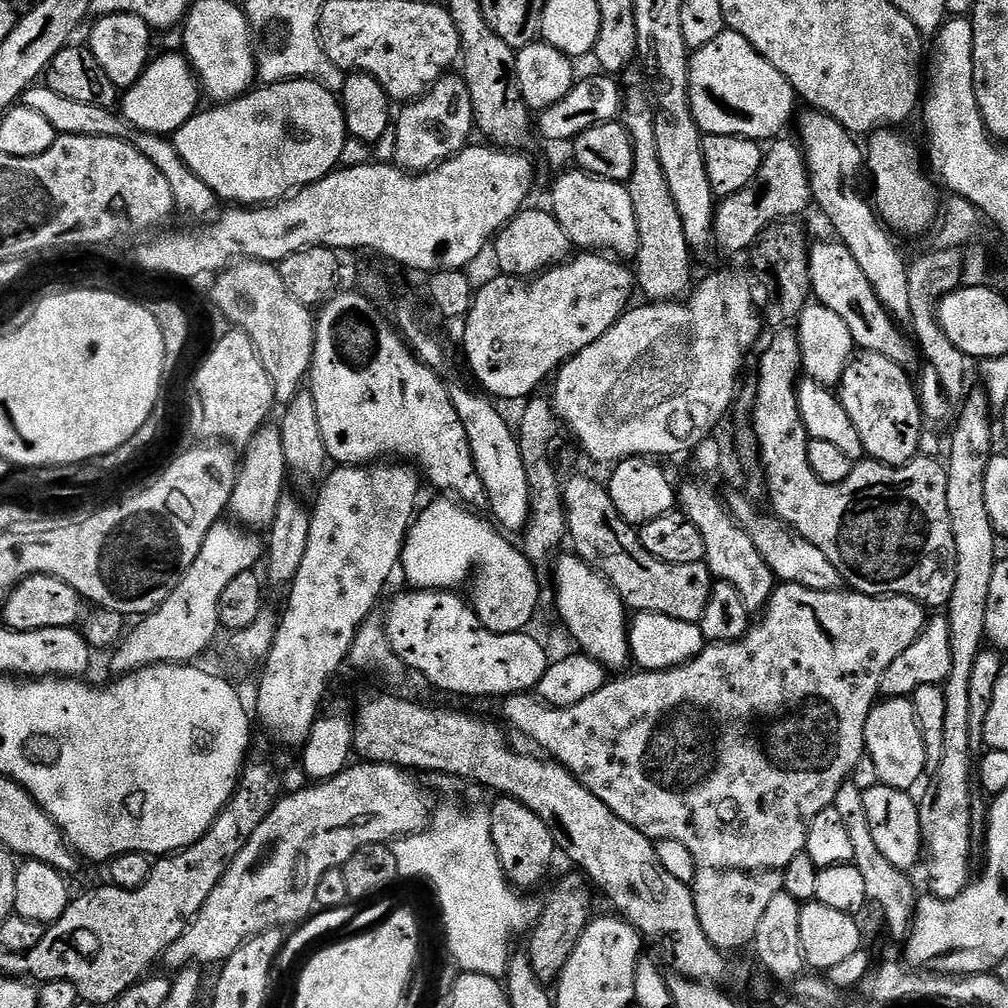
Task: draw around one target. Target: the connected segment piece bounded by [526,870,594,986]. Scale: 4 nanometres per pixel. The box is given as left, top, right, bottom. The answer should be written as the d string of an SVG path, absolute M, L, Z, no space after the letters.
M572 870L569 876L564 876L548 892L548 897L542 900L540 917L536 919L527 933L528 945L526 951L530 958L530 966L534 966L534 974L546 986L555 985L560 976L562 966L570 962L570 954L574 954L574 946L578 946L578 938L582 938L584 927L588 924L592 908L593 889L587 876Z

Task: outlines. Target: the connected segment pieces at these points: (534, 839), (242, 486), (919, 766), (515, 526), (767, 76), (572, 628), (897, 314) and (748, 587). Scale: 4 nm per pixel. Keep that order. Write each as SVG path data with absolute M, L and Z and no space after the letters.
M500 796L497 804L490 808L490 830L492 841L498 850L500 865L509 884L517 890L536 888L544 880L548 872L548 863L558 856L558 849L550 829L534 810L522 806L522 802L512 800L508 796Z
M279 427L260 428L243 452L244 460L242 456L227 511L230 516L232 512L231 519L235 523L249 530L264 530L274 522L274 510L278 510L278 502L286 491L286 481L289 479L286 450L282 450L282 434Z
M884 698L873 708L864 731L866 754L874 758L881 784L891 788L915 789L920 779L925 779L926 746L922 742L914 706L908 698Z
M453 387L452 405L454 410L458 410L458 418L462 418L462 430L466 430L466 438L470 442L470 454L474 458L476 473L478 478L482 478L482 486L486 490L487 511L492 512L491 519L505 533L523 533L528 524L530 486L520 441L513 425L511 428L504 421L503 414L495 408L497 405L483 391L472 388Z
M731 30L718 34L714 42L706 42L706 46L691 53L688 93L701 133L709 136L744 136L757 142L779 137L798 105L796 91L787 78L778 74L778 70L774 70L774 66L770 66L758 50L754 50L749 40Z
M560 554L555 557L552 576L556 579L556 608L560 611L560 620L568 627L572 640L583 655L594 658L604 665L605 669L624 668L632 660L632 651L628 645L629 613L624 607L622 598L610 586L600 573L594 571L581 556Z
M815 110L801 111L800 136L798 143L804 149L804 161L808 167L808 177L812 187L812 198L815 207L824 211L826 219L832 223L837 232L839 243L844 244L850 254L854 254L854 262L866 274L866 282L874 286L874 294L878 294L878 302L897 322L908 322L911 318L909 303L909 283L907 274L909 261L904 260L900 248L895 244L893 233L882 223L876 214L875 207L864 201L862 193L856 189L856 179L860 176L860 167L866 164L866 156L855 144L853 133L846 131L834 118L824 112Z
M688 480L684 485L679 485L678 504L702 536L702 543L706 546L703 561L713 577L738 590L749 614L763 613L778 586L778 581L770 566L766 566L766 558L758 554L758 546L754 546L750 534L746 534L746 530L732 517L727 503L723 499L719 500L706 485L699 484L696 480Z

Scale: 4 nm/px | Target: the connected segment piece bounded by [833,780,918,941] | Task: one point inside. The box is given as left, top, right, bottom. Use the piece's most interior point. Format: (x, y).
(890, 890)

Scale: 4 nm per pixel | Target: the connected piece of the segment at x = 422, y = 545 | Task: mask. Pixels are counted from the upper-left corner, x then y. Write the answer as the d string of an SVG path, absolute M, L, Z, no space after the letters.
M436 498L433 504L428 504L419 509L418 515L413 519L412 527L408 530L408 536L404 540L404 549L400 555L400 568L402 569L402 576L409 580L413 589L419 590L421 588L438 588L441 590L456 590L459 589L459 584L464 584L472 576L472 596L470 595L470 606L475 610L476 616L482 622L482 626L486 630L491 632L497 632L498 634L510 634L511 632L522 632L525 631L529 626L528 623L536 616L536 607L540 604L540 584L536 581L537 572L534 569L534 565L526 559L523 551L519 547L516 548L511 544L507 535L501 534L487 519L483 520L483 515L477 514L475 511L469 510L465 505L457 502L452 498Z

